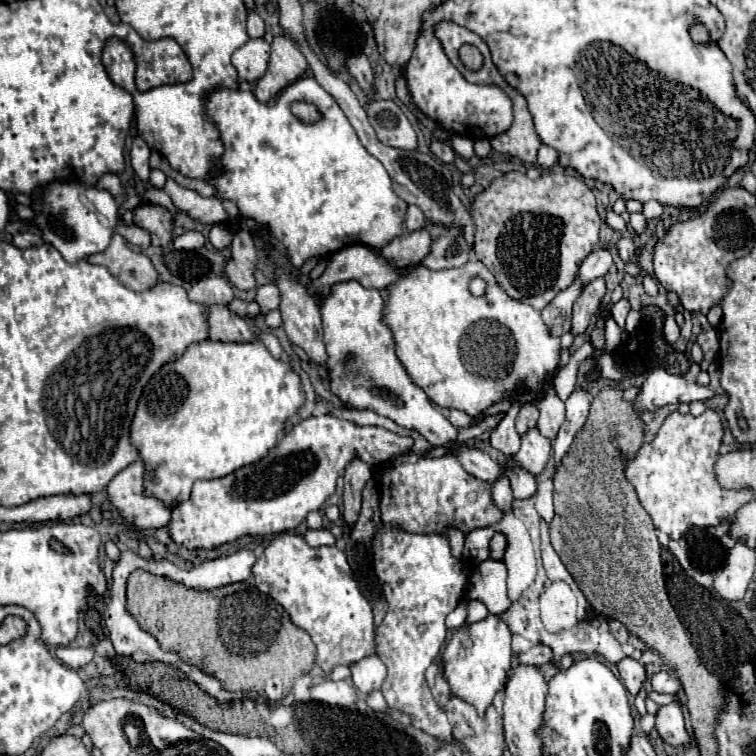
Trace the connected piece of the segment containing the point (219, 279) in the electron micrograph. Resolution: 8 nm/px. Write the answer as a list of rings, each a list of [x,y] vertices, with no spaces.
[[[207,276],[189,290],[189,298],[207,306],[229,304],[233,300],[233,288],[227,284],[223,276]]]

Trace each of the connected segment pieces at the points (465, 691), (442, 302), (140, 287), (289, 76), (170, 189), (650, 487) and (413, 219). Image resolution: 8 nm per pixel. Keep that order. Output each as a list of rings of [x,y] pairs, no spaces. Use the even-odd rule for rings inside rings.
[[[489,614],[481,622],[461,626],[451,636],[443,652],[445,678],[449,682],[451,694],[475,706],[479,716],[483,716],[483,712],[493,704],[495,694],[505,686],[507,670],[511,668],[511,658],[511,632],[499,616]]]
[[[471,258],[467,264],[461,268],[451,268],[451,270],[427,270],[427,268],[417,268],[417,272],[407,274],[399,282],[393,282],[389,286],[389,300],[385,302],[385,322],[391,326],[395,344],[397,344],[397,356],[403,362],[405,370],[409,376],[419,384],[429,400],[443,408],[457,408],[463,410],[471,416],[483,412],[503,396],[515,390],[517,382],[525,382],[525,390],[529,390],[527,396],[517,394],[523,404],[533,400],[539,390],[547,390],[547,396],[539,400],[539,422],[537,428],[539,432],[553,440],[565,420],[565,404],[557,396],[553,382],[541,382],[545,374],[553,374],[559,370],[559,338],[553,338],[547,330],[547,326],[541,320],[541,314],[535,312],[531,306],[511,300],[501,286],[497,286],[493,274],[475,258]],[[481,276],[487,284],[483,296],[473,296],[469,292],[469,280]]]
[[[113,234],[113,240],[107,250],[97,252],[87,260],[91,264],[107,266],[111,274],[131,290],[143,292],[159,284],[159,272],[155,270],[153,262],[143,252],[131,250],[119,234]]]
[[[277,36],[271,44],[271,60],[265,76],[255,86],[255,96],[259,102],[267,104],[283,88],[299,80],[309,68],[305,56],[287,36]]]
[[[167,178],[167,184],[163,190],[171,196],[175,206],[179,210],[183,210],[195,222],[201,222],[201,224],[227,222],[227,214],[221,206],[219,198],[203,198],[195,190],[187,190],[187,188],[179,186],[173,178]]]
[[[707,408],[699,416],[671,412],[653,442],[643,446],[625,470],[655,528],[673,540],[679,540],[691,526],[731,522],[735,512],[755,498],[751,490],[723,490],[717,484],[713,464],[719,458],[721,438],[723,426],[715,410]]]
[[[417,206],[407,208],[407,220],[405,220],[407,232],[417,232],[419,228],[425,228],[425,216]]]

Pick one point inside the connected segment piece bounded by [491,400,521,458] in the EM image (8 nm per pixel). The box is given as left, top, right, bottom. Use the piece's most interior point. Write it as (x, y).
(505, 438)

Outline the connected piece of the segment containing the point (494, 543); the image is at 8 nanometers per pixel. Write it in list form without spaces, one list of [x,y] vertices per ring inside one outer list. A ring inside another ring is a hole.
[[[495,532],[495,536],[491,538],[491,560],[497,560],[501,562],[503,560],[503,554],[505,554],[505,548],[507,548],[507,538],[503,532]]]

